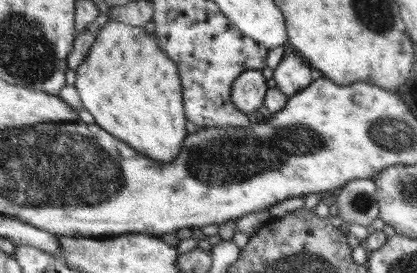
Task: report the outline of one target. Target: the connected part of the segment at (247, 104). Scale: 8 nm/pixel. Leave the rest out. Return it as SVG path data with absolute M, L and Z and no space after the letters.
M250 69L241 73L231 85L231 102L242 114L255 113L265 100L269 87L262 70Z

